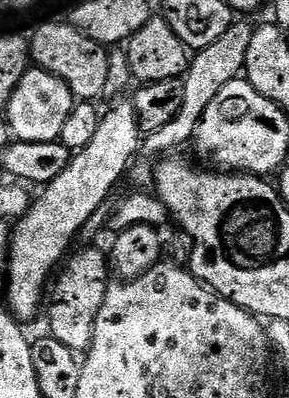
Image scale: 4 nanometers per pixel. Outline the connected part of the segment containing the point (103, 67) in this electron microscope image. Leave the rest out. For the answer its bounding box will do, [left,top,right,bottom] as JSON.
[30,21,109,102]

